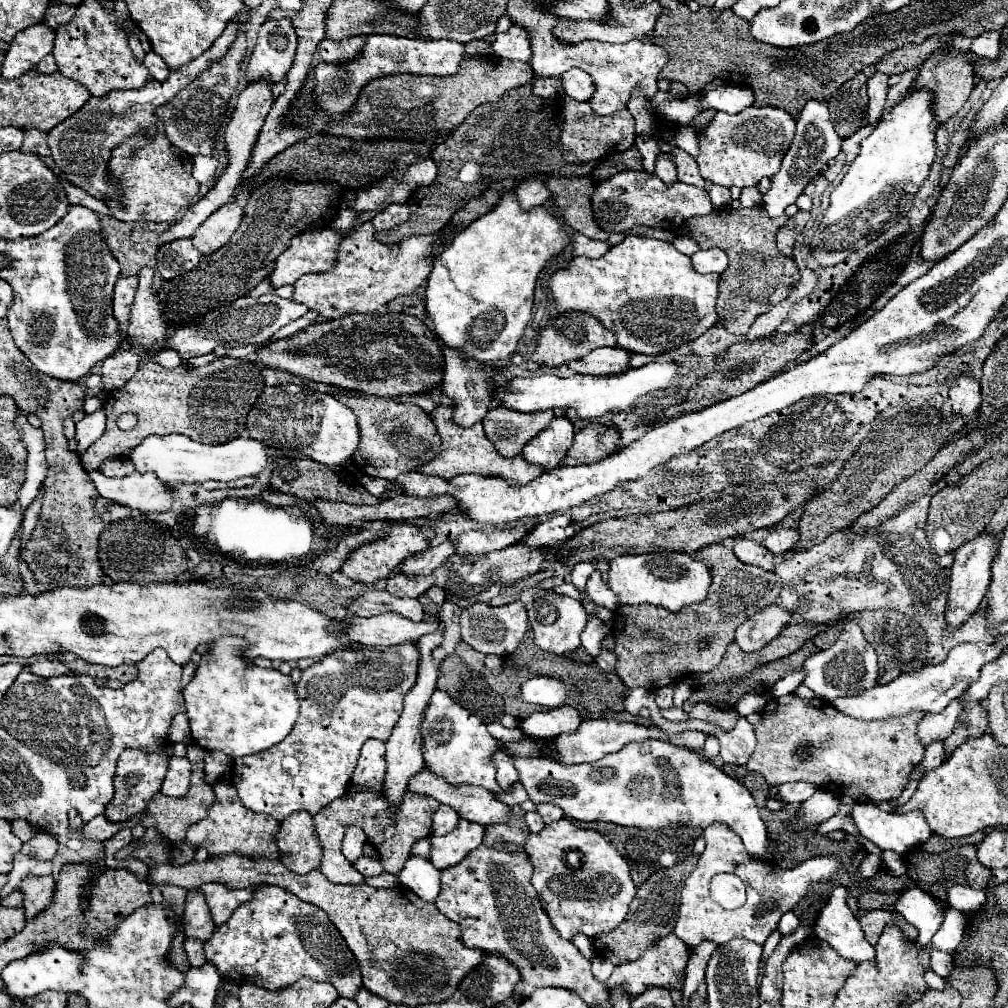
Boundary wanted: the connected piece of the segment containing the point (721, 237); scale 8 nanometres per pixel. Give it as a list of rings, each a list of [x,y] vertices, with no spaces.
[[[753,207],[747,211],[735,209],[713,209],[709,215],[691,217],[685,221],[685,231],[699,243],[701,249],[721,247],[729,255],[729,267],[721,275],[717,313],[727,331],[743,333],[753,323],[755,317],[769,311],[777,301],[783,301],[789,287],[797,281],[797,267],[791,257],[781,255],[775,247],[775,231],[785,223],[785,215],[779,219],[769,219],[763,207]]]

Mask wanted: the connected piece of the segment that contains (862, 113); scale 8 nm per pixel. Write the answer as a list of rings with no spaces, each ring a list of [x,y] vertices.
[[[857,73],[851,81],[843,83],[839,91],[827,101],[835,131],[841,139],[851,137],[867,123],[867,77]]]

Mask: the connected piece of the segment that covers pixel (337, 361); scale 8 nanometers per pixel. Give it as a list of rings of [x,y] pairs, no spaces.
[[[407,313],[347,315],[345,319],[317,321],[291,337],[271,341],[257,349],[255,361],[309,381],[379,397],[437,389],[443,379],[443,353],[437,337],[423,319]]]

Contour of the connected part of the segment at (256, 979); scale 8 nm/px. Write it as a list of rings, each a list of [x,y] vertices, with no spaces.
[[[277,885],[257,889],[251,903],[237,907],[229,921],[217,927],[213,937],[205,941],[203,949],[207,961],[221,971],[221,977],[229,975],[239,985],[251,983],[265,989],[281,989],[301,977],[309,977],[331,983],[347,999],[355,999],[359,989],[363,989],[355,955],[327,913]]]

